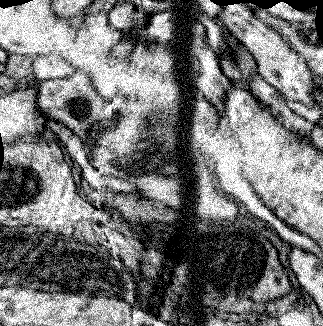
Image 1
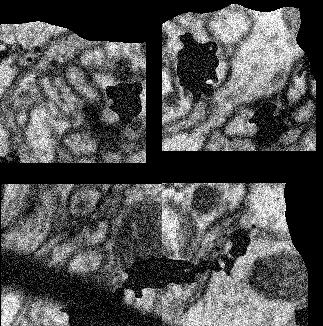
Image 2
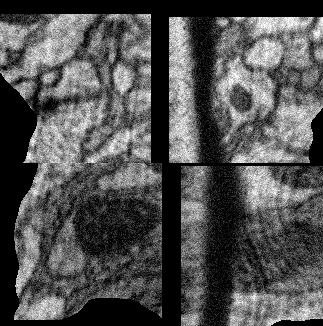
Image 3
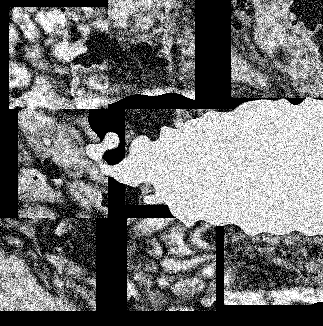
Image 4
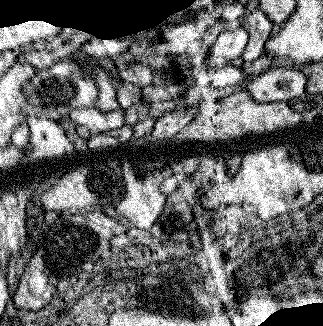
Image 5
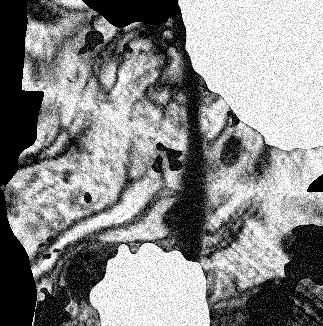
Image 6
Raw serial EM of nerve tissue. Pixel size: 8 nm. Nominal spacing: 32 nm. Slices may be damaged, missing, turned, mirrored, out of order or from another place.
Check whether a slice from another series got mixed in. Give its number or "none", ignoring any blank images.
none

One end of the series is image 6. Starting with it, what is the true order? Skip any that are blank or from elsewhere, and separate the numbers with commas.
6, 1, 2, 3, 4, 5

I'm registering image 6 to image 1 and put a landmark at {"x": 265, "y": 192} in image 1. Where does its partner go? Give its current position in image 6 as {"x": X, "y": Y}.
{"x": 71, "y": 218}

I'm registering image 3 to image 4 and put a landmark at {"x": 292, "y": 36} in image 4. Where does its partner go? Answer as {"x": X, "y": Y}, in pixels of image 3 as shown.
{"x": 41, "y": 156}

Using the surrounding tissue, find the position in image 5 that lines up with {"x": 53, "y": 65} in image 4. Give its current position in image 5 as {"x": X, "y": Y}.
{"x": 230, "y": 86}

